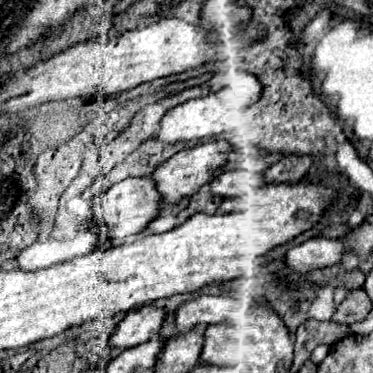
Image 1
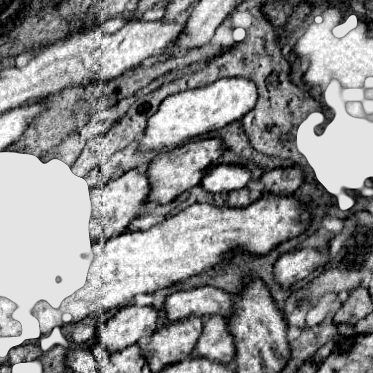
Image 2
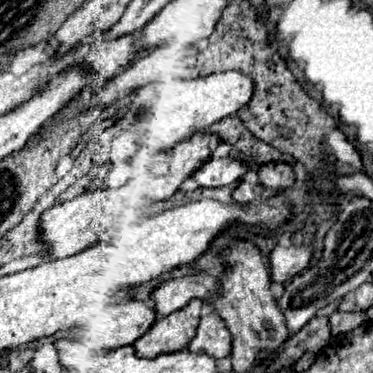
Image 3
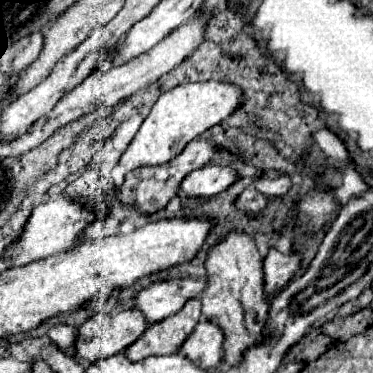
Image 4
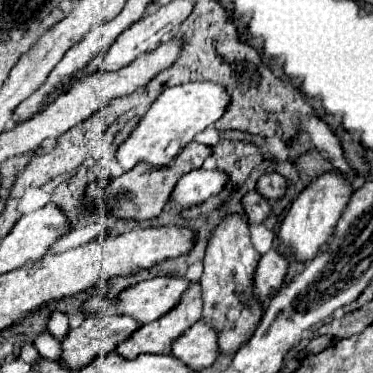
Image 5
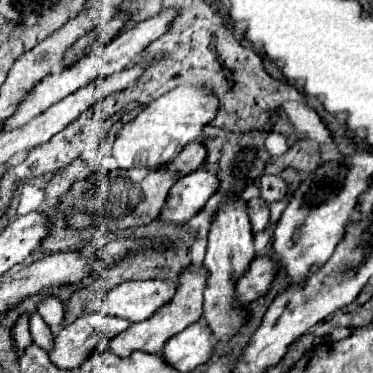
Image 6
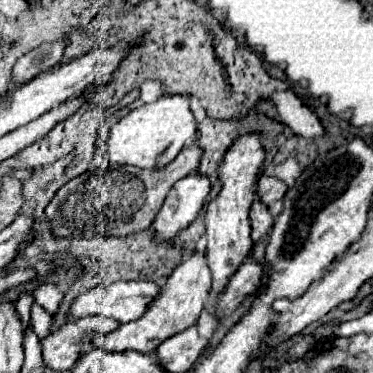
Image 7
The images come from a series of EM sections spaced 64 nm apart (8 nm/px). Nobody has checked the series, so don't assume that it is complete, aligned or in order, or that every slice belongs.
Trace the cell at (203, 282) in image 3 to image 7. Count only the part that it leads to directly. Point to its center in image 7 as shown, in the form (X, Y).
(124, 301)

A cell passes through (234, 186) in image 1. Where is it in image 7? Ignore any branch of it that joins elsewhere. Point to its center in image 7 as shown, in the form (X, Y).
(185, 201)

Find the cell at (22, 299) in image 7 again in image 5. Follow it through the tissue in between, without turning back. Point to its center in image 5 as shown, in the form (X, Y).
(29, 353)

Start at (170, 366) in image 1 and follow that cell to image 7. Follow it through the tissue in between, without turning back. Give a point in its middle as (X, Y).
(181, 301)

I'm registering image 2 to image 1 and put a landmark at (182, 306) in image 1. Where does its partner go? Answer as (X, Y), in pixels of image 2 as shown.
(182, 300)

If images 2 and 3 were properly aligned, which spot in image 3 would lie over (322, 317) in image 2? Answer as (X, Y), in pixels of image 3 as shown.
(324, 311)

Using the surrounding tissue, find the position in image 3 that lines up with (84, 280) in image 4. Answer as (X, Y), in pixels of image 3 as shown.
(84, 287)

